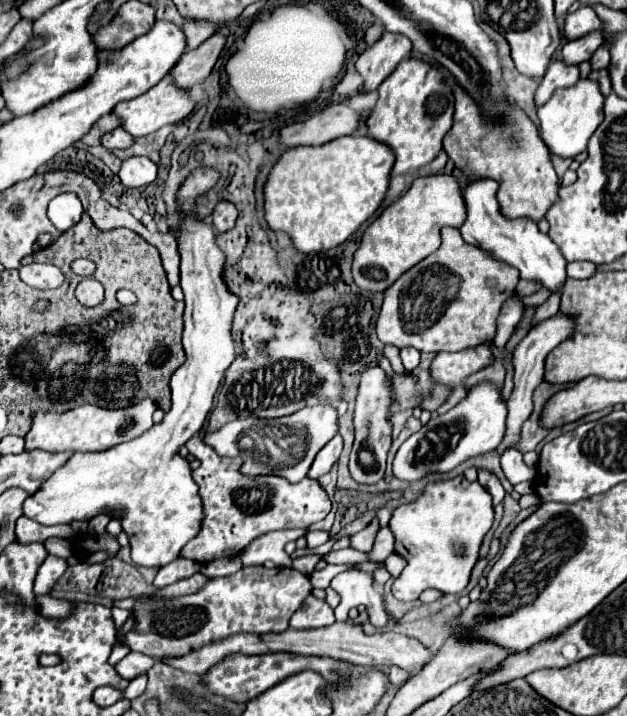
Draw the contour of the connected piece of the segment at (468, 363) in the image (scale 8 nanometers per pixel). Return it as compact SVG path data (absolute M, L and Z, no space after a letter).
M492 341L488 343L482 343L482 345L476 345L476 347L466 347L464 351L456 351L456 353L438 353L434 359L432 359L432 365L430 365L430 375L434 381L440 381L442 385L448 385L452 391L452 395L446 399L444 405L440 405L438 413L444 413L448 411L456 401L458 401L458 395L464 393L464 389L458 389L464 385L464 381L488 367L494 363L494 353L492 353Z

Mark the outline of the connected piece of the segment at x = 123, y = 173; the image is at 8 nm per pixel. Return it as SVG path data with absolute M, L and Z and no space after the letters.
M136 155L122 161L118 177L126 187L144 187L156 179L156 165L148 157Z

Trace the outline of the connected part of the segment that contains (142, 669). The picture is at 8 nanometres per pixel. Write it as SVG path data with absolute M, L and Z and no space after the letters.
M131 651L115 665L115 669L124 679L130 681L136 675L147 673L154 663L155 661L151 657Z

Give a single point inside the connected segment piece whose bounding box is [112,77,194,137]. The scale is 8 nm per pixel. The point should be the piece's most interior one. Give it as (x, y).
(163, 104)

